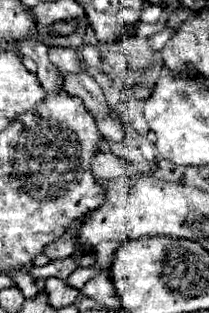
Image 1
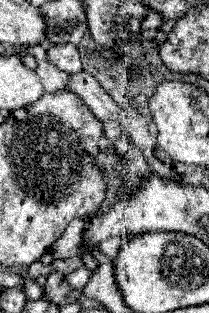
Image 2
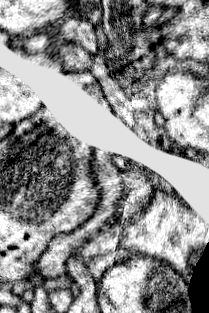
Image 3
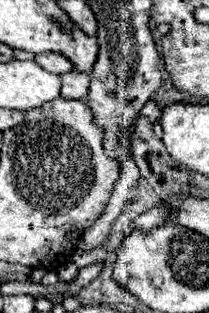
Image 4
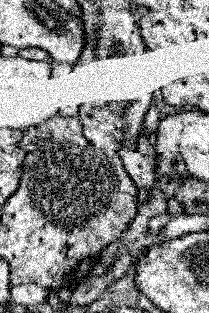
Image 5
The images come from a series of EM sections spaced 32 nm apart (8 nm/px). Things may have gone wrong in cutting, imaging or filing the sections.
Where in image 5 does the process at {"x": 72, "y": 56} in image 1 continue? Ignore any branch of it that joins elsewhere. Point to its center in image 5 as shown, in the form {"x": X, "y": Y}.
{"x": 33, "y": 54}

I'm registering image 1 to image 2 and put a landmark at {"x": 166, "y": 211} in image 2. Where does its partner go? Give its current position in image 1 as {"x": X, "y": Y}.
{"x": 166, "y": 214}

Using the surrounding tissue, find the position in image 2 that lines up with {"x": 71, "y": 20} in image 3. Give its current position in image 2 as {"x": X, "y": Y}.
{"x": 52, "y": 47}

